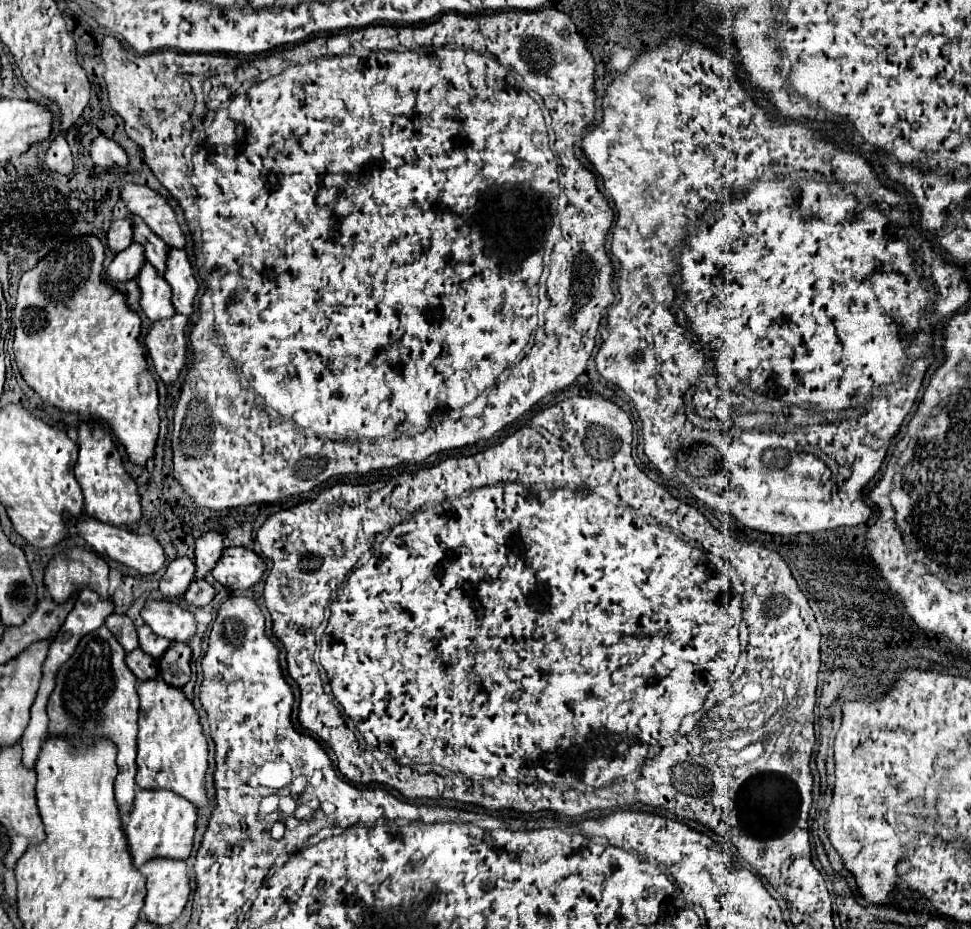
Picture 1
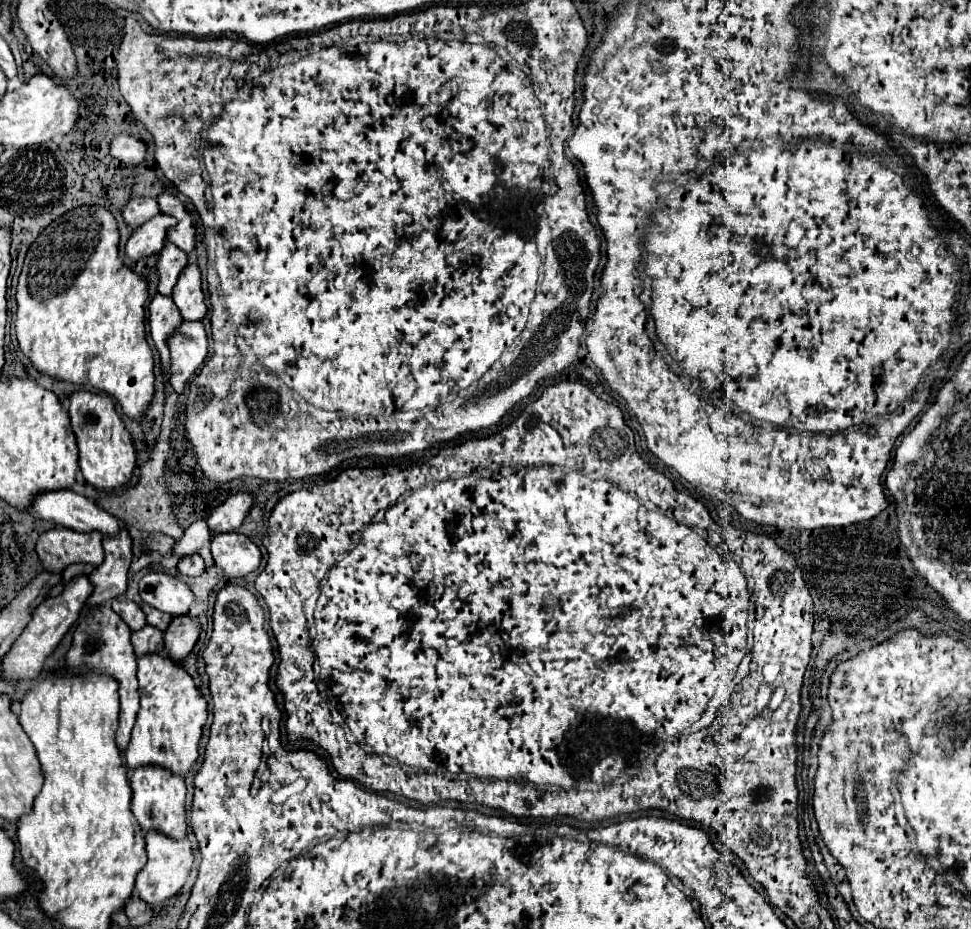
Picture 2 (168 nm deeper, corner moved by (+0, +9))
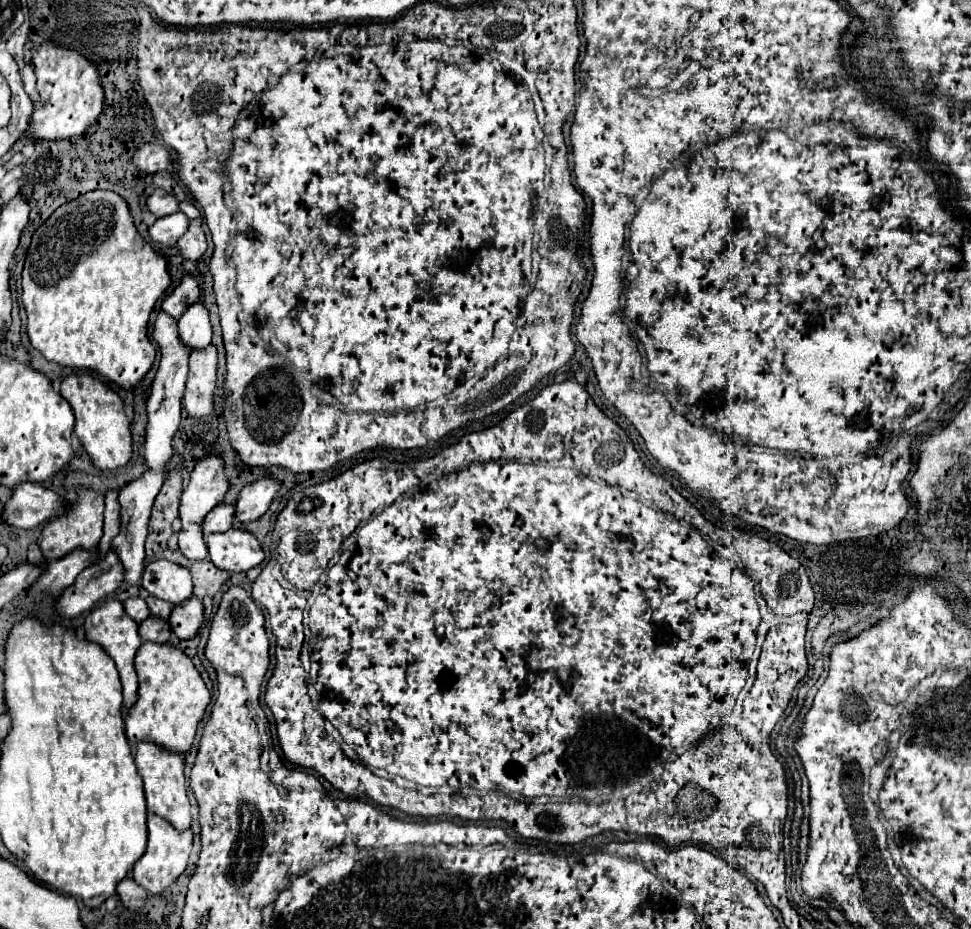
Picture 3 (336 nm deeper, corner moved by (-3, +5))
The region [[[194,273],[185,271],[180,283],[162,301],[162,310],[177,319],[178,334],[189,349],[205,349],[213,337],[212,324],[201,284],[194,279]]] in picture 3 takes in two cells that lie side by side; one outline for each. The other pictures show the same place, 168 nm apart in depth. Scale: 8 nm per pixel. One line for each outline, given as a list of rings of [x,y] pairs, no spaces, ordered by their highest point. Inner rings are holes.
[[[185,271],[174,291],[170,295],[166,295],[164,301],[162,301],[162,310],[174,319],[180,319],[189,305],[203,299],[200,281],[198,279],[196,283],[196,279],[192,276],[195,276],[194,273]]]
[[[204,299],[195,301],[177,320],[180,339],[191,350],[205,349],[211,344],[213,327],[205,304]]]

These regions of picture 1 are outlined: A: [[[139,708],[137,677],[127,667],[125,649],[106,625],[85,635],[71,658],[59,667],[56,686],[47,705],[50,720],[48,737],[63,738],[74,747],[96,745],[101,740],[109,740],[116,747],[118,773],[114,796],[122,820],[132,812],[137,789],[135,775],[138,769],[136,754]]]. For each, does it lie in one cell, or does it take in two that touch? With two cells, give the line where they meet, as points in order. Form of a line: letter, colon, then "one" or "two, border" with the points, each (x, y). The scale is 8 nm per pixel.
A: one

